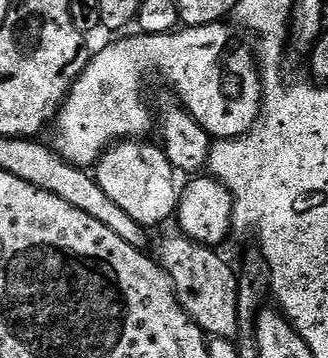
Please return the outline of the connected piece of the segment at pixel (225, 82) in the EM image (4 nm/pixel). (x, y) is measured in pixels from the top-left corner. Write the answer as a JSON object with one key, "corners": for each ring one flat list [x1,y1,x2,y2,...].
{"corners":[[219,22,185,27,172,35,134,33,130,39,107,44,90,58,57,112,53,151,71,165,89,169,114,143,144,140,155,127,154,112,145,104,145,75,156,71,173,86,172,94,214,140,247,134,261,113,261,72,254,52,233,47,234,28,225,26]]}

